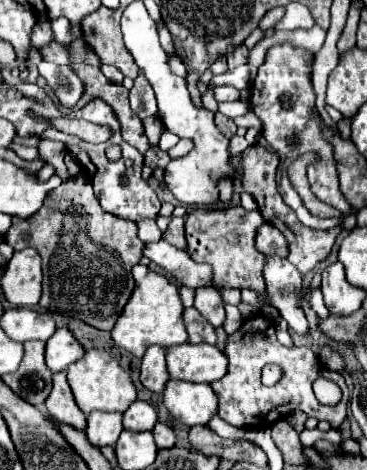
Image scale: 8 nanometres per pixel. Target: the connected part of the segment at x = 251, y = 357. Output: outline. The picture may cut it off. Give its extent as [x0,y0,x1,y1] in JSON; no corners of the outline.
[212,320,348,428]

